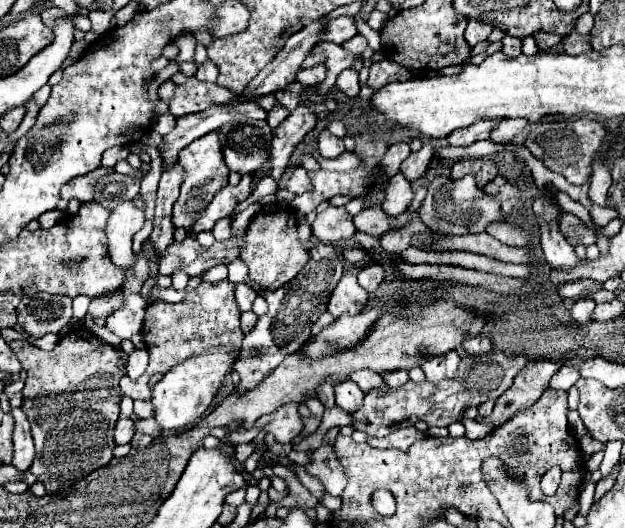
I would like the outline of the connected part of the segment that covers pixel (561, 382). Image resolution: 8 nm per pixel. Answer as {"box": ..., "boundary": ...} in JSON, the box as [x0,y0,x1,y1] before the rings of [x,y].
{"box":[549,366,580,391],"boundary":[[[563,366],[561,370],[551,378],[549,387],[568,391],[579,379],[580,372],[578,368]]]}

